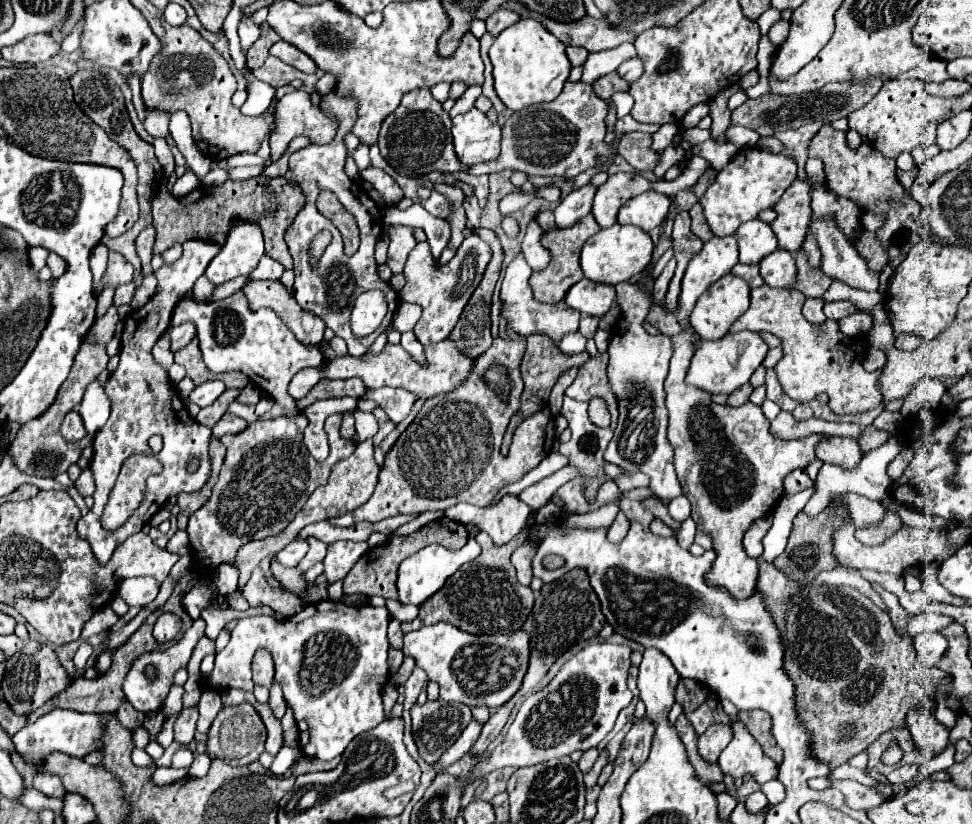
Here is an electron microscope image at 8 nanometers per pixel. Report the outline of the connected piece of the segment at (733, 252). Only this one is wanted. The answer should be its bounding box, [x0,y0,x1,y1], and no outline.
[676,236,738,328]

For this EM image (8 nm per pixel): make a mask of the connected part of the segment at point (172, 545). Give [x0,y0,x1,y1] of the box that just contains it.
[166,530,190,556]

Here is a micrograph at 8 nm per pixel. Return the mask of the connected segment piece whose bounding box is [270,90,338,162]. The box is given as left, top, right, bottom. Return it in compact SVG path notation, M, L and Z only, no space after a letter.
M288 92L276 102L276 132L270 136L272 162L278 162L294 136L308 136L312 144L328 144L336 134L336 120L310 104L310 94Z

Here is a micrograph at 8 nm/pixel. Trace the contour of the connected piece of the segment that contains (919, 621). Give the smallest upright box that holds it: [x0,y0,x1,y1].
[908,614,954,636]

